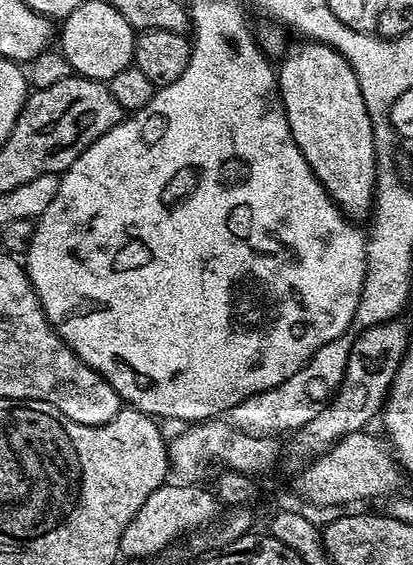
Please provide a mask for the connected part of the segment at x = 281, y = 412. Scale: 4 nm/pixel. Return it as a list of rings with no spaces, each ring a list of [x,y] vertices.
[[[349,334],[341,335],[336,341],[324,345],[306,362],[306,365],[292,373],[288,381],[276,385],[267,391],[250,395],[240,405],[236,405],[228,412],[228,422],[238,430],[249,435],[277,436],[277,431],[289,433],[303,427],[310,420],[310,383],[330,383],[336,385],[346,373],[346,362],[352,339]]]

